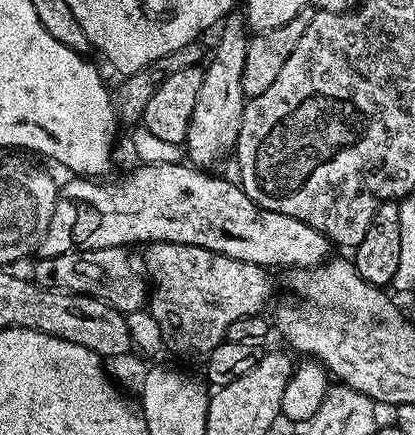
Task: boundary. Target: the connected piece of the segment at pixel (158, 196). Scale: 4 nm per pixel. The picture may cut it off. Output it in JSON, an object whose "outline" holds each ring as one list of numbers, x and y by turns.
{"outline":[[185,161,169,162,168,164,138,164,131,174,126,174,123,178,118,178,115,182,106,182,110,180,95,180,85,176,74,176,69,180,71,182,62,182,60,193,56,200,56,208,52,212,52,220,48,224,48,232,44,232,44,240,37,248,37,253,44,258,55,258,69,250,91,250,92,248,116,248,117,246,133,247,134,242,149,244,152,242,175,242,176,244,188,244,189,246,199,246,208,248,212,252,220,252,232,260,241,262,251,262,257,266,273,268,273,266,286,266,285,268,297,268,300,266,318,266,331,257,332,243,330,239,325,238,316,228,304,224,304,220,296,220,296,216,284,216,284,212,272,212,268,208,258,206,251,198,242,191,241,185,237,181,229,182,226,178,217,178,202,168,195,168]]}

